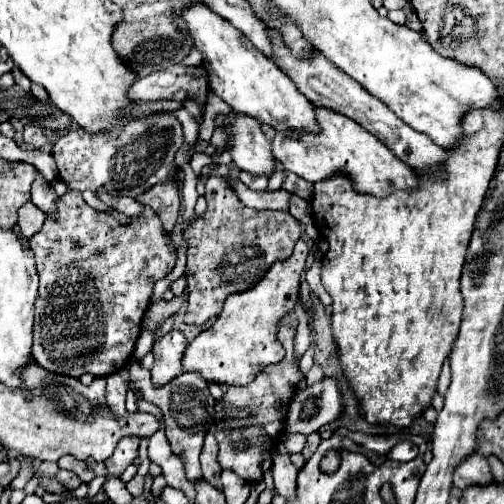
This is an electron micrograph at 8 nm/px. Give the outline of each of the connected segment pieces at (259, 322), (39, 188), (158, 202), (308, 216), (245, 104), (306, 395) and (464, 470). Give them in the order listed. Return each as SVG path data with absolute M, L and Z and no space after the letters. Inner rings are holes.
M300 239L294 247L294 253L284 261L276 261L256 287L226 297L224 309L218 319L214 319L212 327L202 331L186 347L186 355L182 359L184 371L198 371L208 383L246 385L264 367L278 363L284 357L284 347L276 337L278 323L286 313L294 311L300 293L300 273L306 265L306 259L308 245Z
M38 173L36 175L36 181L34 181L34 187L32 187L32 203L38 207L38 209L42 209L48 217L52 217L54 219L54 211L56 211L56 199L58 199L58 195L56 195L56 191L52 189L52 185L48 185L44 179L42 179L42 175Z
M160 183L158 187L152 187L138 199L142 205L148 205L162 221L164 229L168 233L174 231L178 223L178 211L180 211L180 193L174 183Z
M292 195L292 201L290 201L290 215L298 221L298 223L312 223L312 209L310 209L310 203L304 201L304 199L298 199L296 195Z
M198 1L186 9L184 21L188 23L194 47L200 49L204 57L212 91L234 111L254 117L258 123L266 123L276 131L320 133L320 125L310 101L296 89L292 79L270 59L266 59L266 55L262 55L236 27L226 23L220 15L214 15L214 11Z
M322 379L320 383L298 389L286 415L286 433L310 435L340 417L342 399L336 379Z
M480 453L470 455L470 459L466 459L466 463L460 463L458 471L454 471L454 485L458 489L468 489L476 483L480 487L494 483L490 465L488 465L486 457L482 457Z

